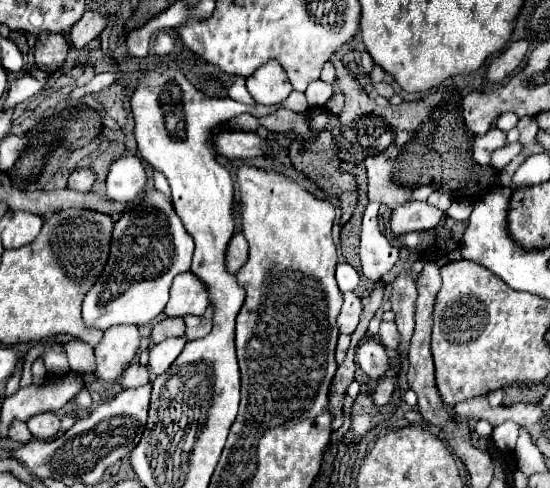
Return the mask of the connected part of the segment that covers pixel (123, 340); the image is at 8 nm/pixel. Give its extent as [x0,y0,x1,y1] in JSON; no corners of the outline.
[95,324,139,384]

